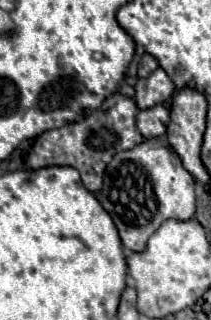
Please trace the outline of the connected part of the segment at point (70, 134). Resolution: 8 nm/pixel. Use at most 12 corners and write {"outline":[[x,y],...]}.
{"outline":[[111,94],[81,122],[37,136],[25,168],[73,166],[83,186],[133,148],[137,104]]}

